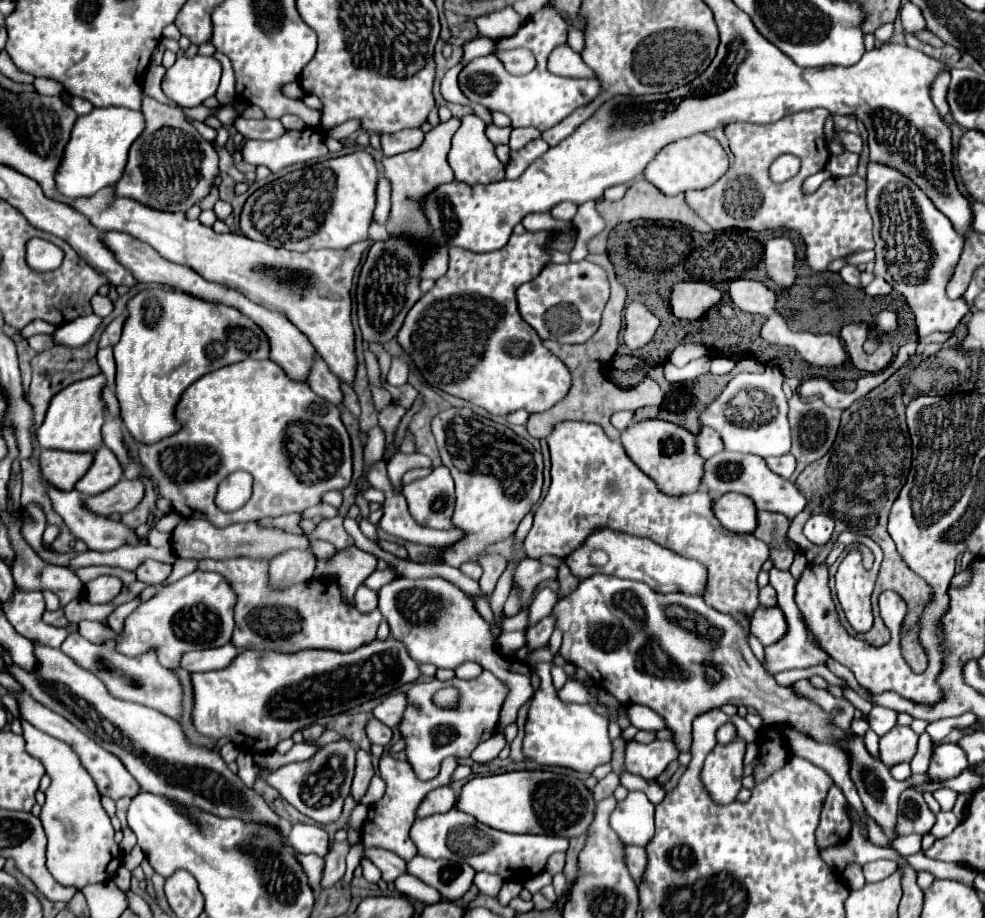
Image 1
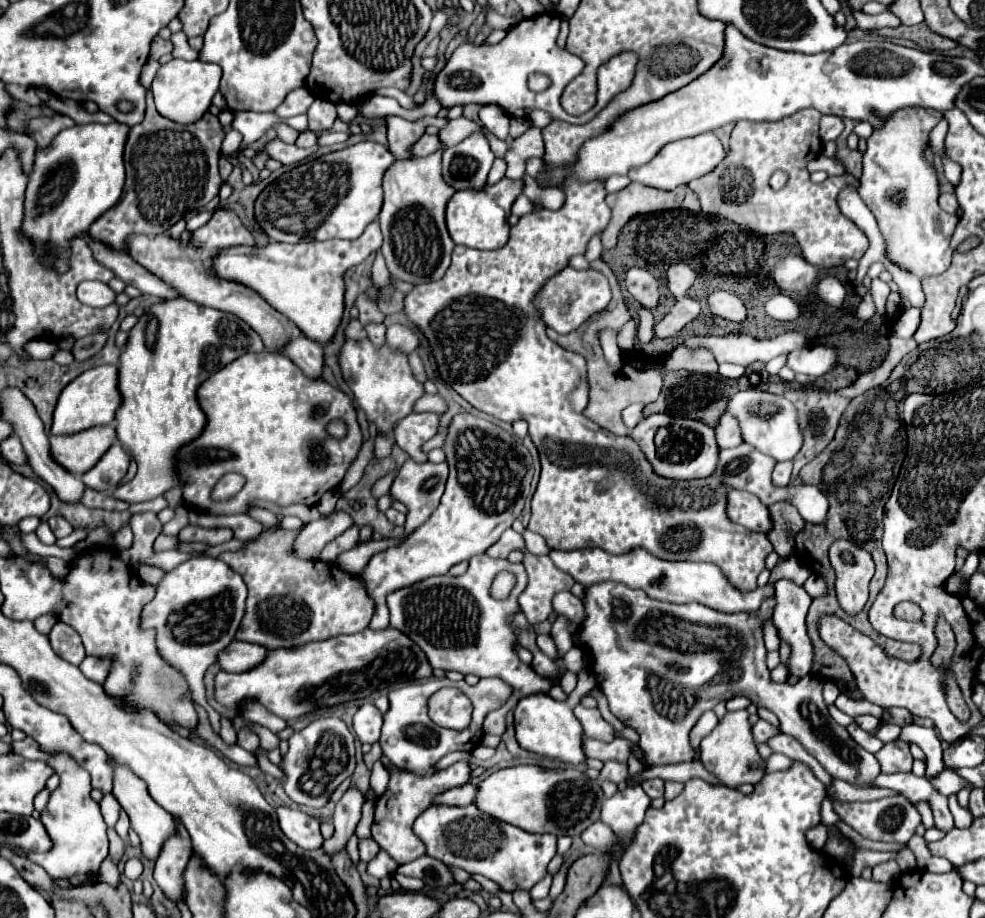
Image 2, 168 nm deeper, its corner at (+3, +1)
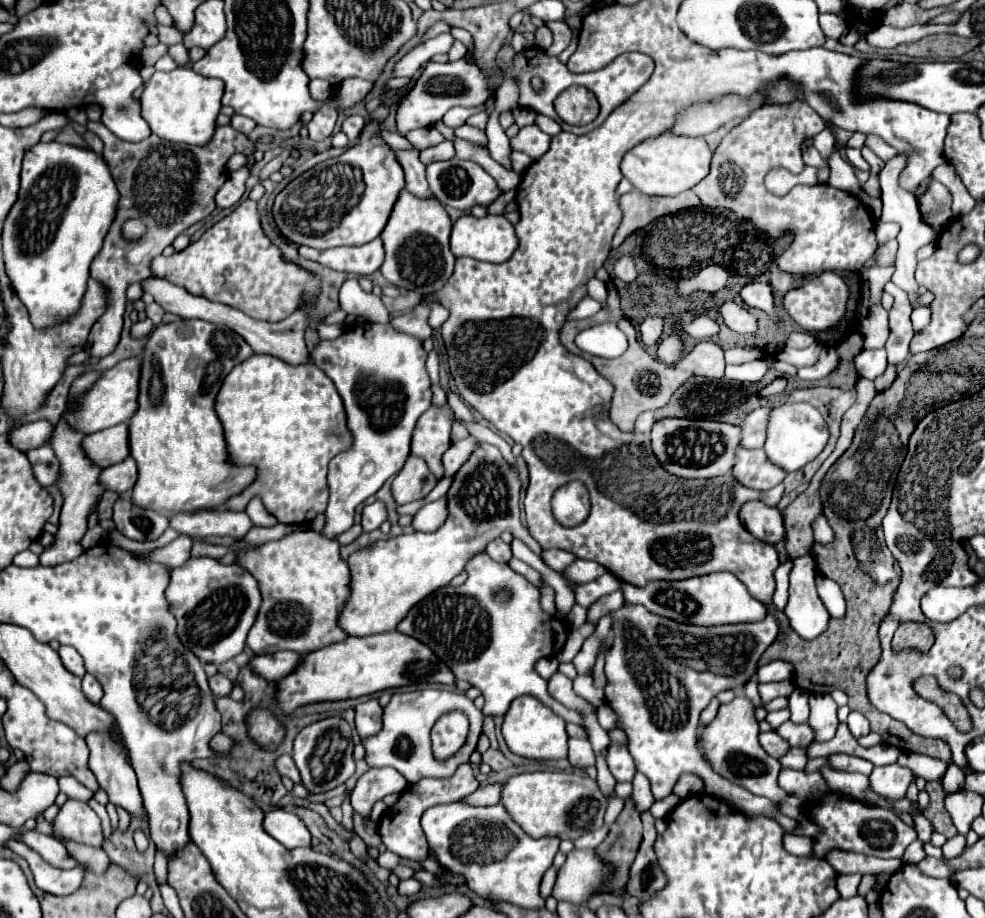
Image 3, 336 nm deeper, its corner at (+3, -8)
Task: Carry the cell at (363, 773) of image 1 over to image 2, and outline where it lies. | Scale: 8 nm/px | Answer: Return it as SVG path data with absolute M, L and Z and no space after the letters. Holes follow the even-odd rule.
M354 785L338 801L336 811L334 811L334 827L336 827L336 833L334 833L332 839L324 841L324 845L322 845L324 851L330 857L334 857L342 849L346 849L346 843L354 835L354 829L356 829L356 825L360 821L362 803L364 803L364 795Z

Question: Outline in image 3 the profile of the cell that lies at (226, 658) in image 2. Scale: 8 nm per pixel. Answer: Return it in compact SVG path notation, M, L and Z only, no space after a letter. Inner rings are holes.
M276 652L268 656L254 656L250 660L250 666L262 678L280 682L284 676L292 674L300 666L302 660L304 656L300 656L300 652Z

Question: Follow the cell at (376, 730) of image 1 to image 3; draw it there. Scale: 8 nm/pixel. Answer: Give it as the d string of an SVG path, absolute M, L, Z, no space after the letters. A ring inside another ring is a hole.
M376 698L356 704L356 730L362 738L376 734L382 728L382 708Z

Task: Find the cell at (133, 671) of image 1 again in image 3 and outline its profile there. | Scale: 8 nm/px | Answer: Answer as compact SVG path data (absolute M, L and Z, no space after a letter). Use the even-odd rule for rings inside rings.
M60 646L60 658L64 662L64 666L75 674L76 676L83 677L86 673L84 662L76 648L72 646Z

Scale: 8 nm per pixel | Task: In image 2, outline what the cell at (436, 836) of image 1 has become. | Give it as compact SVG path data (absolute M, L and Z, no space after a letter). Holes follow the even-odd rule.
M430 805L414 823L414 833L426 845L426 855L440 859L468 873L480 873L502 885L504 891L530 891L544 875L546 865L556 855L556 835L536 835L502 823L474 805L446 807Z

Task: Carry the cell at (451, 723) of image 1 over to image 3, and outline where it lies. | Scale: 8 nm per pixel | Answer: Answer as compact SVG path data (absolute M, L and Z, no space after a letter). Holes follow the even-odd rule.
M416 690L416 692L404 692L404 694L394 694L388 706L384 708L382 714L382 728L376 736L368 736L368 740L362 740L366 748L366 764L370 768L396 768L404 778L408 778L408 784L416 784L422 778L448 778L456 772L456 768L464 762L468 762L470 754L476 750L478 736L482 734L482 712L474 706L470 698L464 694L448 692L448 690ZM448 708L462 710L468 714L470 720L470 734L466 744L456 752L456 756L438 762L434 760L430 752L430 730L440 718L440 714L446 714Z

